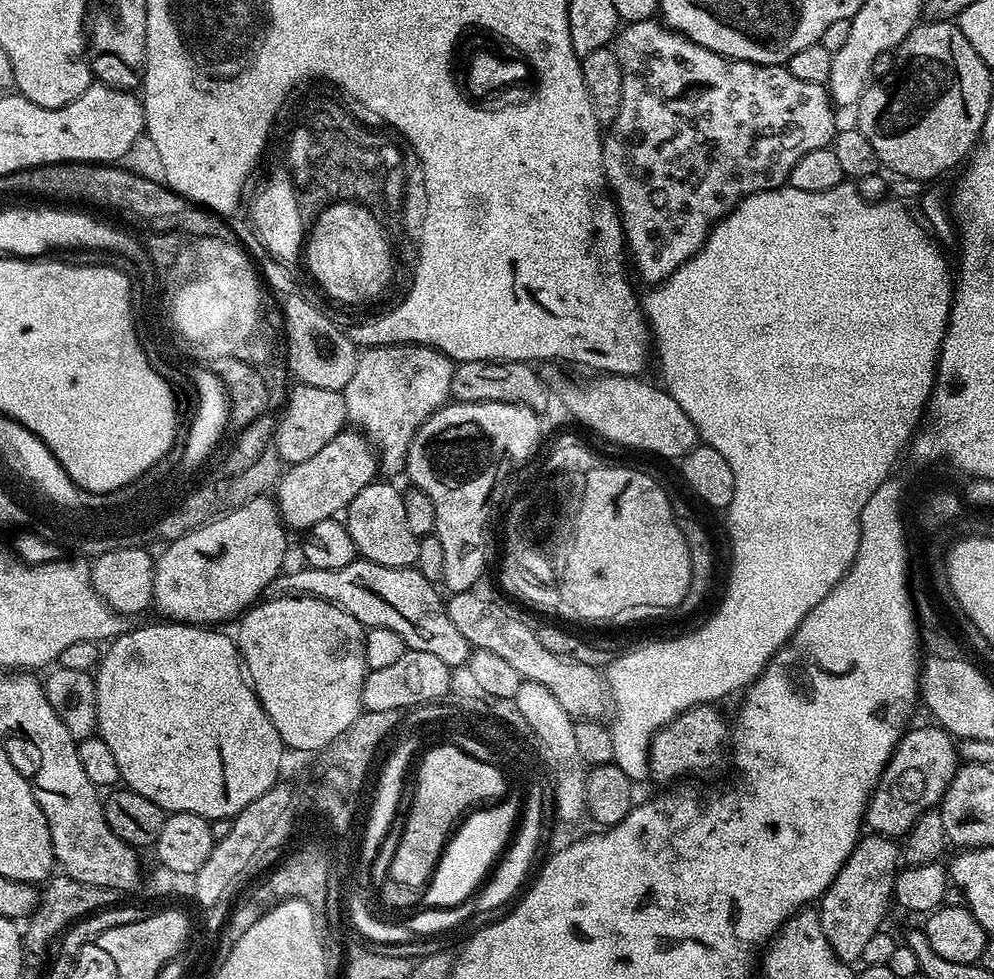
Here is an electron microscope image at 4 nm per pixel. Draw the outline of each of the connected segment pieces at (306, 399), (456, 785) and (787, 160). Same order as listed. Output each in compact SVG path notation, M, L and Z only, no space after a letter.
M297 383L287 393L286 403L275 421L274 447L285 465L306 462L306 458L318 454L318 450L322 450L322 446L330 442L330 438L345 431L347 424L348 415L343 392L322 390L322 386Z
M455 743L440 744L432 748L420 760L420 769L416 772L416 789L412 792L412 805L408 808L408 817L404 820L404 829L400 832L400 841L391 849L393 854L390 880L404 886L423 889L425 877L430 876L432 860L440 852L444 832L452 824L452 816L460 812L473 800L483 796L494 796L506 789L506 777L493 765L480 762L456 747Z
M656 18L633 24L625 23L614 41L614 51L618 66L622 66L622 106L618 110L618 118L614 118L614 122L607 125L606 135L603 137L604 179L616 201L624 225L624 238L631 263L632 260L636 263L636 272L645 280L645 285L655 286L670 278L674 270L678 270L698 252L708 241L712 227L747 196L771 188L785 187L790 178L790 170L794 170L794 165L798 163L798 158L802 158L802 154L810 154L810 150L831 145L832 137L838 131L838 123L836 124L836 116L832 113L834 105L825 85L802 82L802 78L790 74L788 67L782 64L755 64L719 56L714 50L698 46L698 42L688 40L681 32L674 31Z

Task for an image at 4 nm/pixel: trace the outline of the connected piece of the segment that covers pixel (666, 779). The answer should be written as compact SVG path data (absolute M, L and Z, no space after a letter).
M699 704L697 708L691 708L675 716L667 726L656 731L648 751L648 770L653 781L656 779L658 783L664 784L660 786L668 786L679 781L676 780L679 776L688 776L691 772L708 772L726 760L726 749L730 744L730 724L729 721L724 721L723 714L716 708L719 707Z

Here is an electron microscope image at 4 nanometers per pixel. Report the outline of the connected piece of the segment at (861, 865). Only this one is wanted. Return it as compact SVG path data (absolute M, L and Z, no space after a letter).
M864 834L857 840L850 858L846 858L842 870L818 901L822 930L826 930L826 938L840 960L859 961L870 938L881 931L883 924L880 923L888 903L893 903L896 873L901 867L902 848L893 837Z

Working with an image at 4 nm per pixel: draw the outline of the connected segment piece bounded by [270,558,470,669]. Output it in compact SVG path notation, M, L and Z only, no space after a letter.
M357 558L354 562L350 562L350 566L342 566L338 570L318 570L307 566L300 566L297 572L288 570L277 576L270 589L272 596L313 596L319 600L328 600L346 610L346 614L358 618L358 622L363 624L365 629L394 630L394 634L401 636L405 649L426 650L426 654L442 658L442 662L446 662L446 666L450 669L463 668L468 662L470 645L454 627L454 622L450 622L445 597L443 595L440 597L439 591L441 592L441 589L424 578L415 566L410 568L378 566L378 562L370 562L363 558Z

